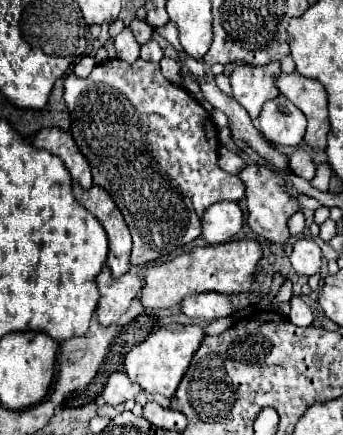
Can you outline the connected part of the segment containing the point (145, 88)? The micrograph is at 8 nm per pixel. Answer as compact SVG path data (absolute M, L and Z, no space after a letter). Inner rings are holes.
M138 58L136 62L128 64L128 62L122 62L122 60L106 60L102 64L98 64L92 74L88 78L78 78L74 74L70 74L66 80L64 80L64 100L66 100L66 106L72 114L72 136L78 144L78 148L82 150L82 154L86 156L86 160L90 162L90 168L92 168L92 178L94 178L94 184L106 188L106 192L110 192L112 200L118 204L120 212L124 214L124 220L130 228L130 234L132 234L132 240L134 240L134 250L132 250L132 264L136 266L142 266L142 264L148 264L148 262L156 262L158 258L162 258L164 254L196 240L200 236L200 218L202 214L206 212L208 206L216 204L216 202L222 202L222 200L234 200L238 202L240 198L244 198L244 184L238 176L232 176L228 172L224 172L220 166L218 166L218 148L220 148L220 142L218 142L218 132L216 132L216 126L210 118L210 114L180 86L168 82L162 72L160 72L160 66L154 64L154 62L144 62L142 58Z

